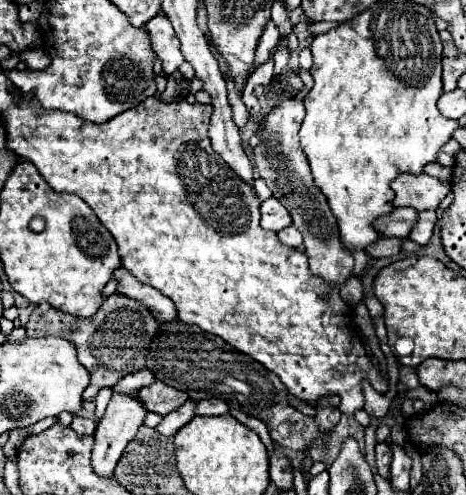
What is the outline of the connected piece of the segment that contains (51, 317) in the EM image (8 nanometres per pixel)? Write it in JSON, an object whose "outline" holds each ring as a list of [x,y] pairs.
{"outline":[[[111,294],[105,298],[97,316],[91,316],[91,318],[77,318],[77,316],[65,314],[57,308],[51,308],[51,304],[37,304],[25,330],[29,338],[55,336],[55,338],[71,340],[77,346],[79,362],[91,372],[91,384],[85,396],[87,400],[93,400],[99,388],[113,386],[123,376],[145,368],[147,354],[151,350],[149,346],[159,332],[159,322],[139,300],[133,300],[121,294]]]}

